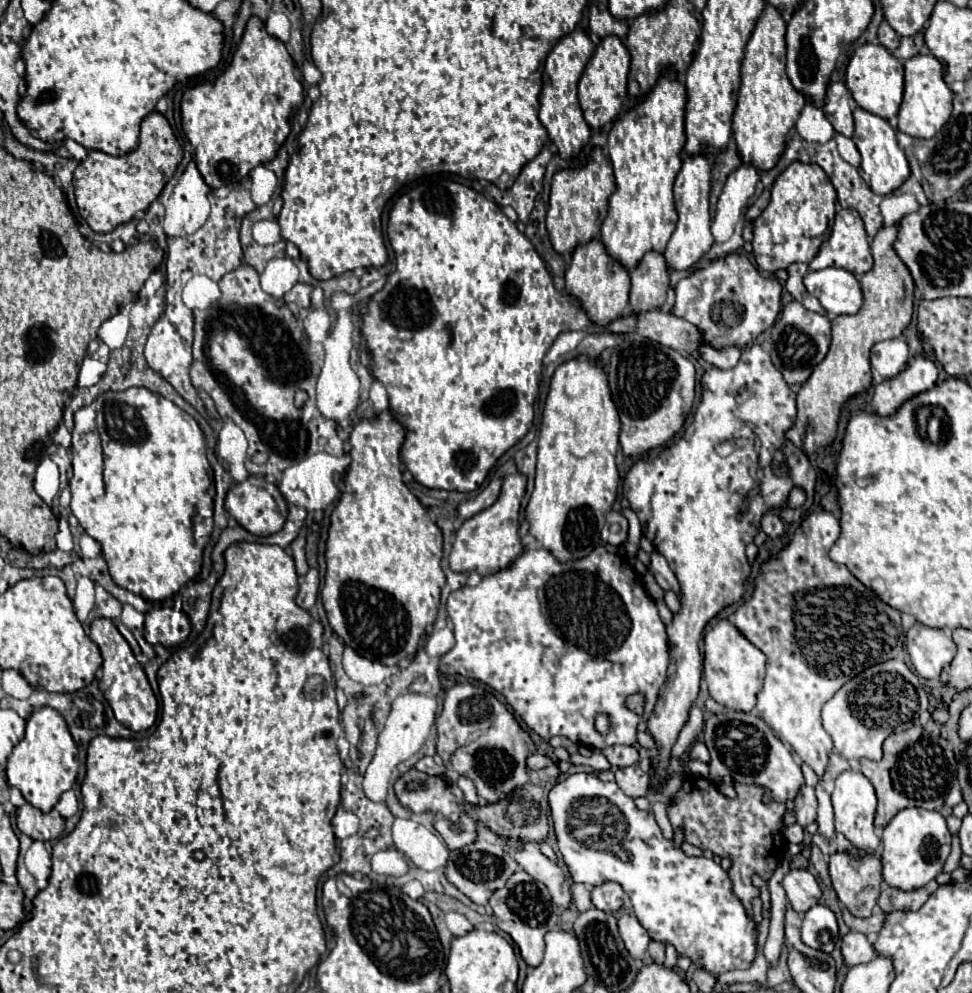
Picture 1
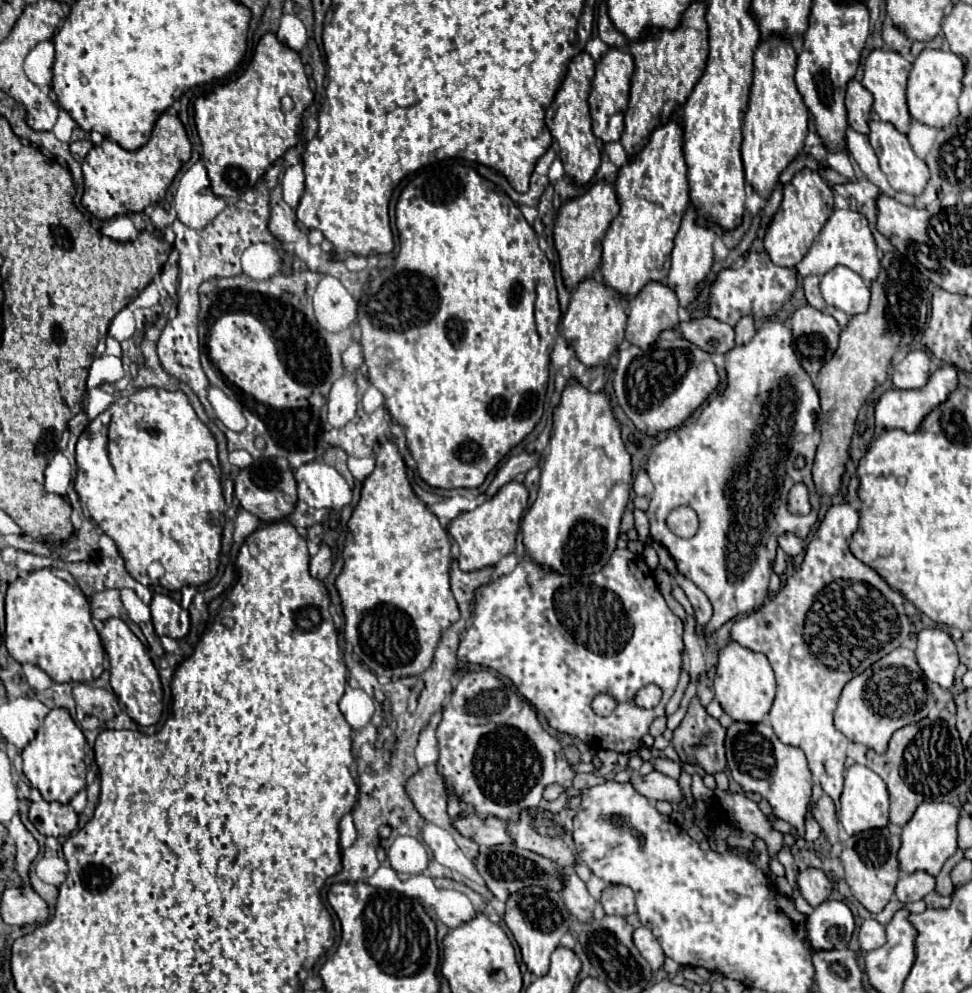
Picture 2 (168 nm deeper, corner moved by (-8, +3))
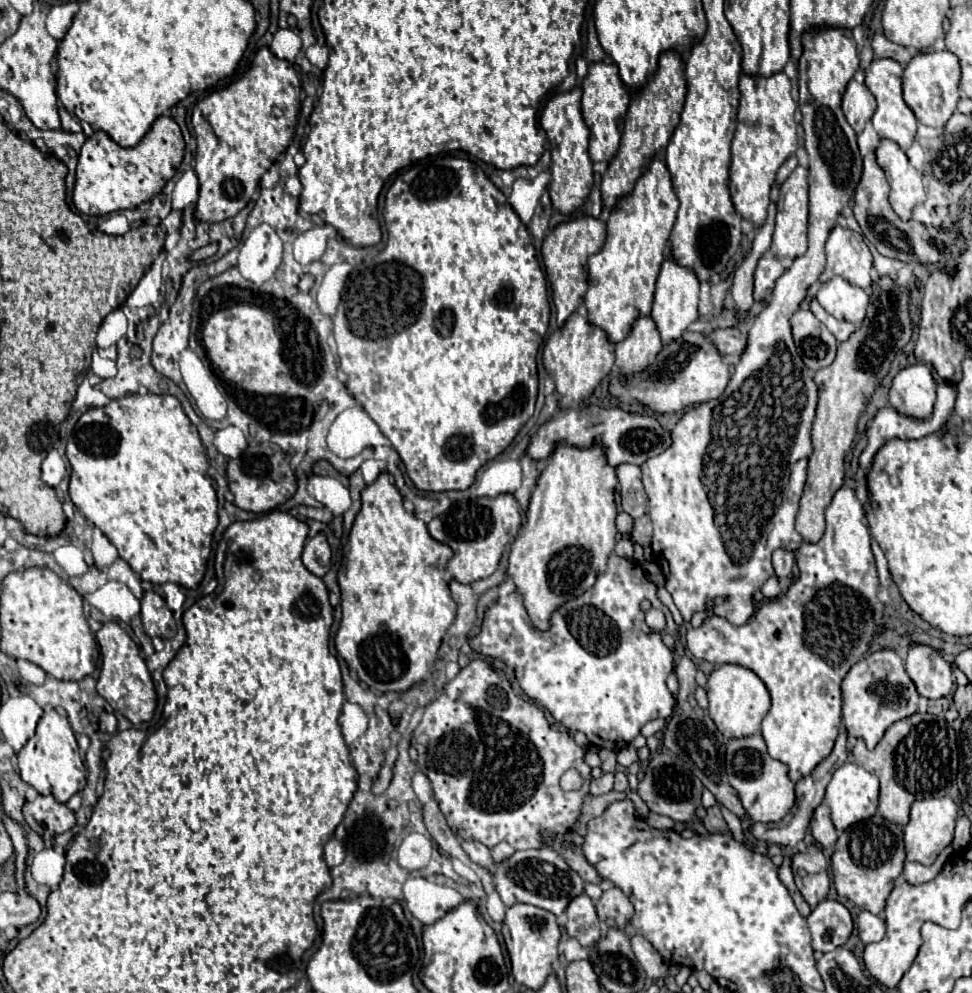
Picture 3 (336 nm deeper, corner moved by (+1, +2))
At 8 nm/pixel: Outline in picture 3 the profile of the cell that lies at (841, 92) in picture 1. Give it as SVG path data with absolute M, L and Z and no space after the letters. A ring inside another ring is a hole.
M851 80L845 94L843 94L843 112L851 128L861 134L865 124L871 120L875 112L875 98L871 96L869 88L865 84L859 84L857 80Z

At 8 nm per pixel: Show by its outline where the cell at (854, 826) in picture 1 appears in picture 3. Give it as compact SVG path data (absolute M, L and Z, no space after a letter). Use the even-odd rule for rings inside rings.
M845 762L841 768L837 768L833 772L833 778L827 786L827 794L825 794L825 802L831 808L831 818L833 824L837 828L837 832L849 828L855 822L861 822L865 818L871 818L877 812L877 802L879 802L879 780L863 770L861 766L853 764L853 762Z

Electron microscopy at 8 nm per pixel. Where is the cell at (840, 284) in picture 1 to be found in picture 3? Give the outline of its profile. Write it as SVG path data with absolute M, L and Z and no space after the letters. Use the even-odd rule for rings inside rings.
M835 276L817 292L817 302L837 320L861 324L869 306L869 294L863 288L851 286L847 280Z

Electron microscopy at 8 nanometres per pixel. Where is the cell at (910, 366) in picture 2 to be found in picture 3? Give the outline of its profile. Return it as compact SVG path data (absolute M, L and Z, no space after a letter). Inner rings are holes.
M915 364L901 370L891 386L889 404L903 416L927 420L935 404L935 380L925 364Z

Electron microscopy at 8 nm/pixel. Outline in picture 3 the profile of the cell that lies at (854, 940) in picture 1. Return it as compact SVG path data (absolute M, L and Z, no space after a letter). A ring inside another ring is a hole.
M863 910L857 918L857 924L859 924L859 938L863 940L863 944L879 942L885 936L885 920L881 916Z

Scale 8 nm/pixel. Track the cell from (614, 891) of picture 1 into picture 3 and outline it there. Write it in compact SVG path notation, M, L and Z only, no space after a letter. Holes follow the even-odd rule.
M611 888L605 890L597 902L597 914L609 928L623 928L633 916L633 904L619 888Z

